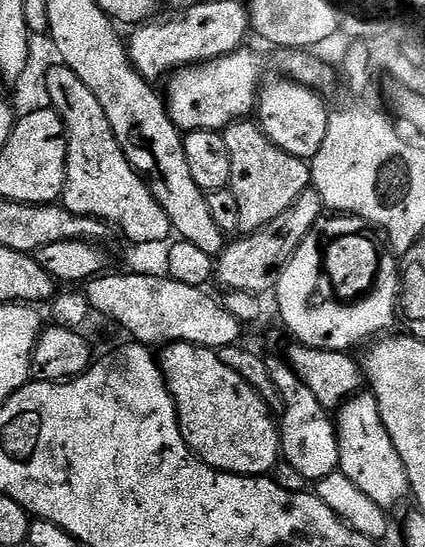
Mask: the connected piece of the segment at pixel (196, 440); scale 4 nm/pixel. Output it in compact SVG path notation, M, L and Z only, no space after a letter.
M170 343L159 352L158 362L176 406L180 432L195 458L228 475L264 477L275 472L282 459L278 423L249 380L222 365L211 347Z

